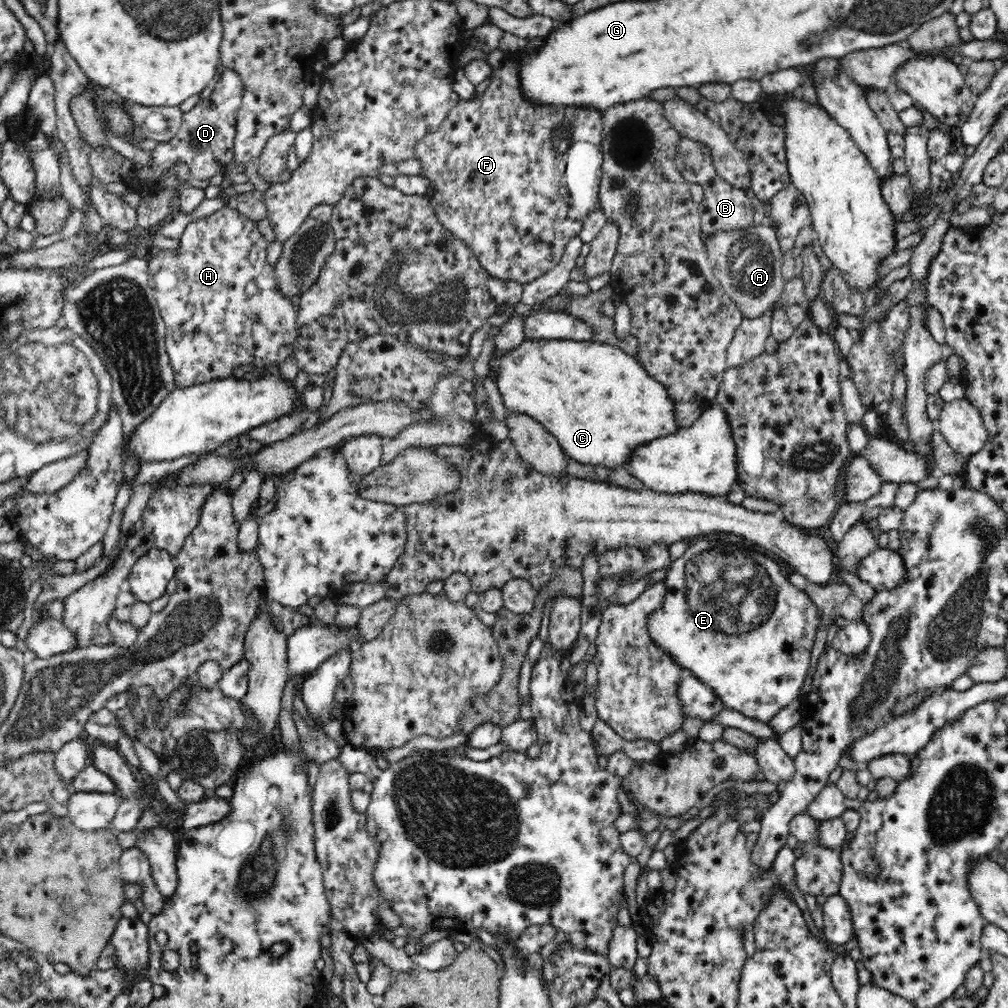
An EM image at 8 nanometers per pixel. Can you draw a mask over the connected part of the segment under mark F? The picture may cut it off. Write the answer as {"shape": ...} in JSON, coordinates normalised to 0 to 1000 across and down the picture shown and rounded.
{"shape":[[[528,38],[518,42],[517,48],[509,55],[503,56],[496,66],[489,69],[488,79],[482,90],[466,99],[456,99],[452,105],[448,106],[444,116],[438,121],[435,129],[423,133],[421,137],[411,147],[411,157],[418,161],[420,170],[417,174],[425,176],[429,187],[423,190],[425,200],[429,207],[433,209],[437,220],[452,235],[459,238],[468,248],[468,251],[475,258],[478,266],[488,276],[497,276],[502,279],[514,280],[517,283],[524,282],[532,278],[535,274],[542,272],[552,264],[560,253],[563,239],[573,234],[577,223],[585,210],[594,204],[594,185],[596,182],[598,153],[596,147],[598,122],[595,110],[577,106],[550,106],[541,104],[532,106],[526,98],[522,98],[517,91],[517,81],[515,81],[515,63],[511,56],[520,49],[534,50],[540,46],[540,39]]]}

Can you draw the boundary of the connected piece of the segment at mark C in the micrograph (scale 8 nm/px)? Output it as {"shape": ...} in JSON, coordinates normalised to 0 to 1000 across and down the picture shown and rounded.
{"shape":[[[520,336],[518,341],[510,344],[506,350],[489,350],[485,357],[485,365],[491,369],[491,379],[498,392],[498,397],[503,409],[515,409],[516,411],[525,411],[530,417],[533,417],[540,425],[552,434],[555,442],[559,445],[562,452],[581,461],[599,462],[610,465],[621,463],[625,458],[627,447],[635,442],[641,442],[640,438],[648,438],[656,433],[663,433],[665,430],[673,429],[668,405],[669,398],[665,395],[661,384],[647,375],[641,366],[625,352],[622,352],[614,344],[595,340],[593,338],[573,339],[570,337],[540,337],[540,336]]]}

